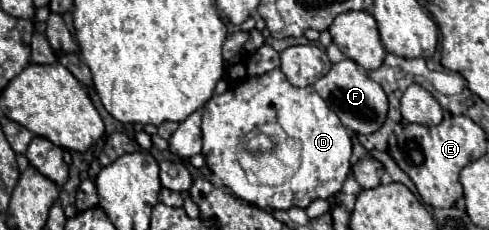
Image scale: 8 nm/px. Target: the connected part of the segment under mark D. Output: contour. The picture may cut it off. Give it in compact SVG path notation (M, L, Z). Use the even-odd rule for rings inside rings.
M279 68L267 72L265 76L248 77L241 84L230 87L221 96L213 96L203 106L201 114L203 114L201 128L203 128L205 158L197 154L191 158L191 164L195 168L201 168L207 160L211 172L219 176L221 182L227 188L231 188L231 192L241 200L257 208L269 206L273 210L289 210L293 206L307 208L309 202L317 198L331 198L343 188L343 182L351 170L349 164L351 138L347 130L343 128L337 114L327 108L327 104L321 100L321 96L317 96L317 92L311 86L293 88ZM265 124L281 124L291 138L297 138L303 144L301 168L285 184L277 184L277 186L259 184L253 174L241 170L239 164L241 146L245 146L245 150L249 152L261 152L261 154L275 148L273 138L269 138L267 132L257 130Z

